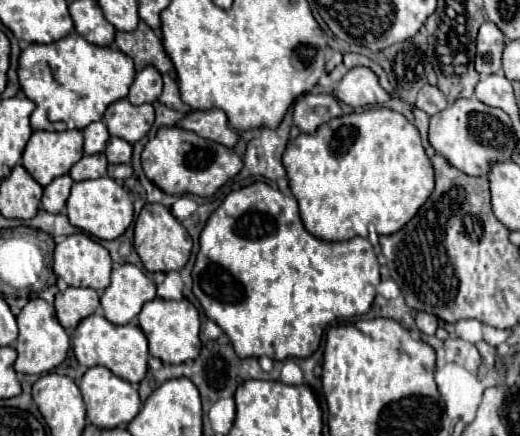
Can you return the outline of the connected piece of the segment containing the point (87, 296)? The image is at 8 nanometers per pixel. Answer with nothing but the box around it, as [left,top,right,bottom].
[55,288,99,330]

